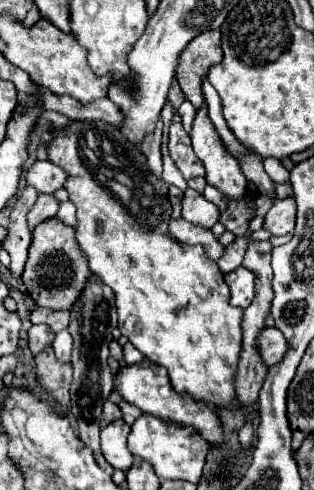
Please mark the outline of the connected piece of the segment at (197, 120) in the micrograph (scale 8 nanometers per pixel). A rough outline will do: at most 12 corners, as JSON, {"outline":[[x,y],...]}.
{"outline":[[208,105],[192,121],[192,147],[206,181],[238,199],[246,177],[224,147]]}

